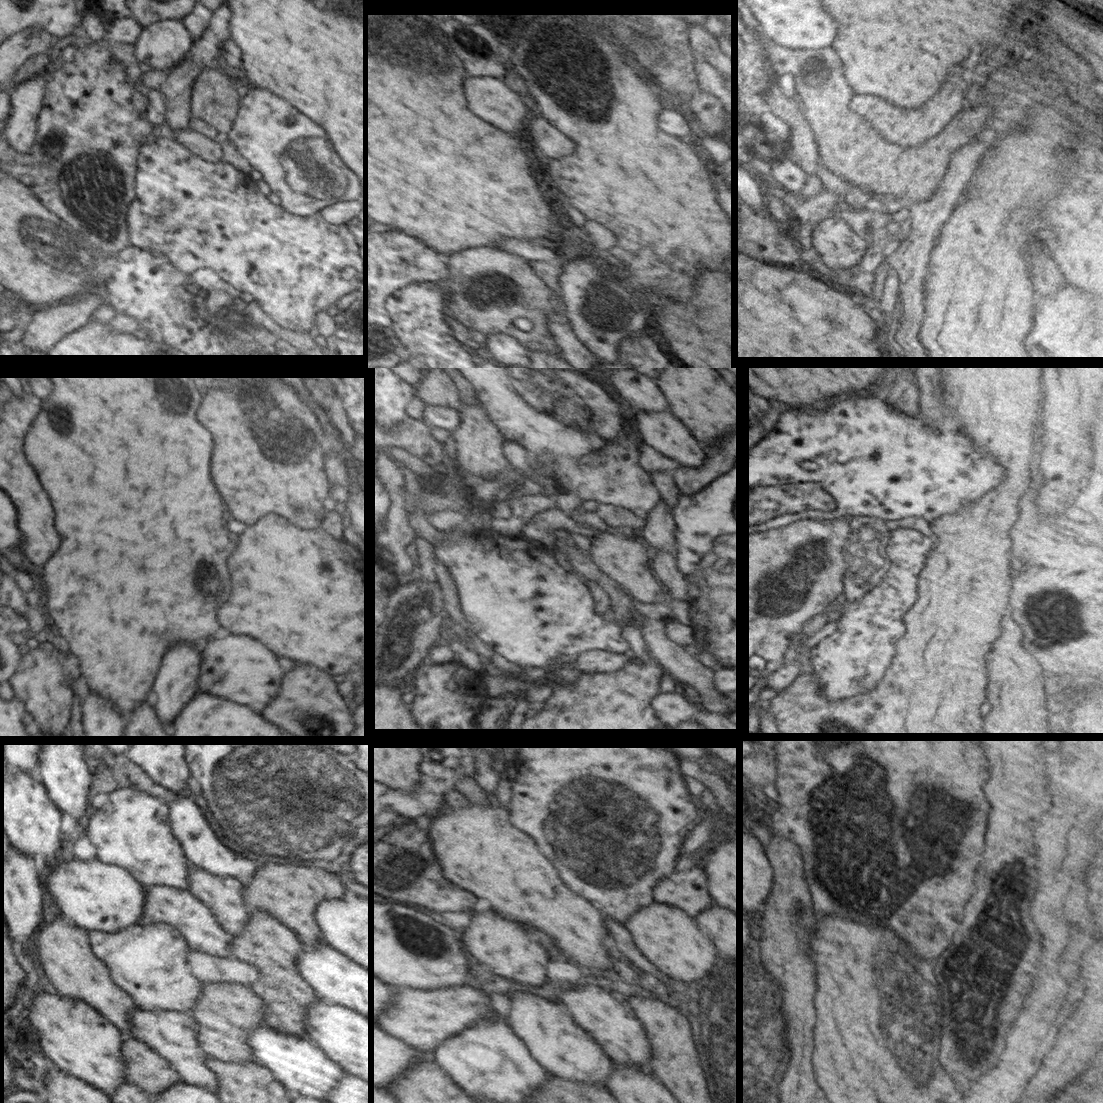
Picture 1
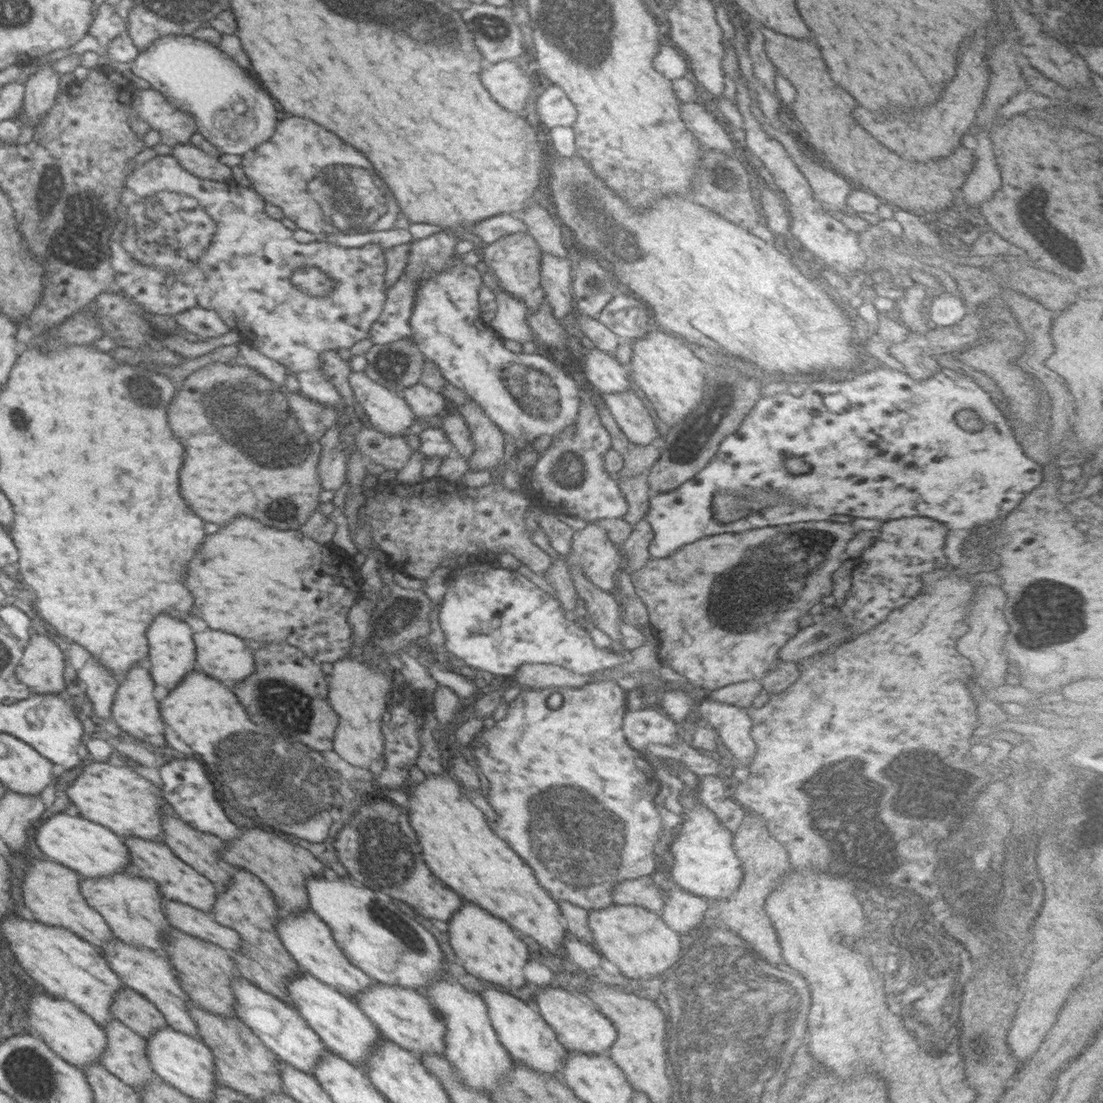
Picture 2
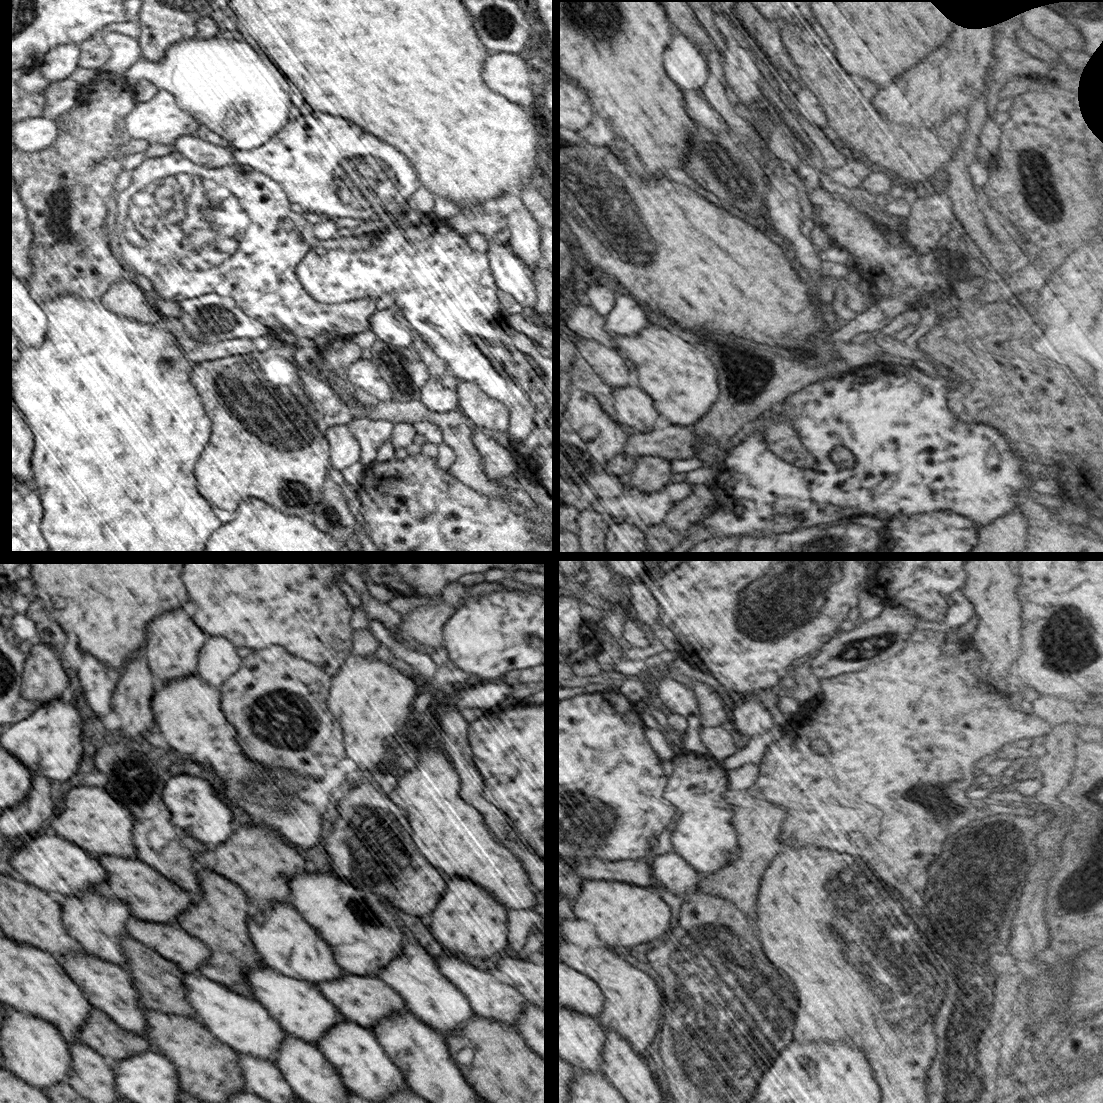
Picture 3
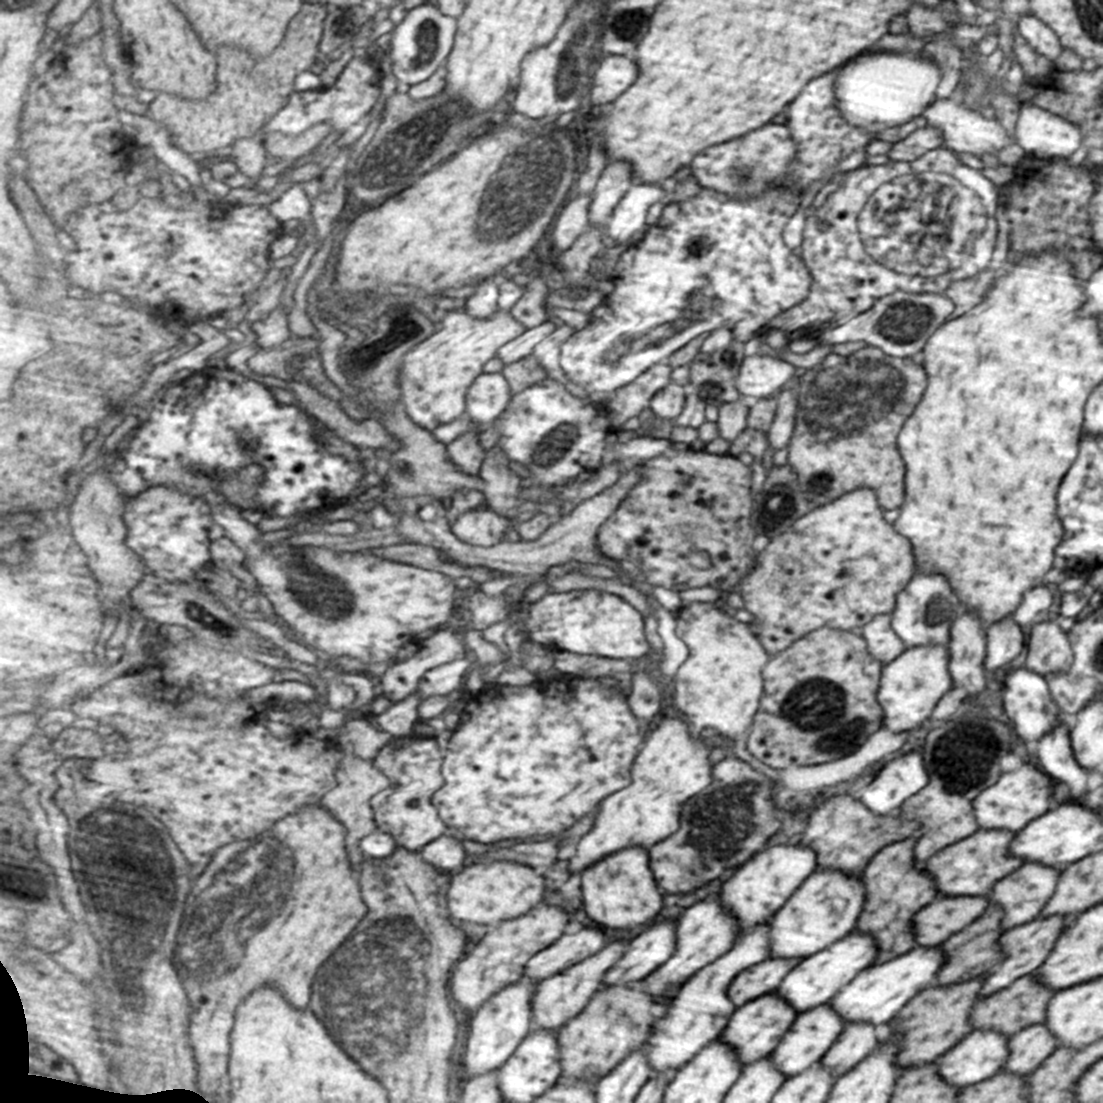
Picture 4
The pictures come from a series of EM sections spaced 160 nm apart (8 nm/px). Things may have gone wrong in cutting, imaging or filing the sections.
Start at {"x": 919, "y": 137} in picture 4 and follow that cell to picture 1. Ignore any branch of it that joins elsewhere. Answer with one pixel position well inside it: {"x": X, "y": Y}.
{"x": 209, "y": 150}

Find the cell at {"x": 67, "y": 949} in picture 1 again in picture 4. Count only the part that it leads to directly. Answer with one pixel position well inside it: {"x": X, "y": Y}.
{"x": 1087, "y": 881}

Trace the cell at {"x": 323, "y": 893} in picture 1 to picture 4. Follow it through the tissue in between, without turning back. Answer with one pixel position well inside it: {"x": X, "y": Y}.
{"x": 842, "y": 831}

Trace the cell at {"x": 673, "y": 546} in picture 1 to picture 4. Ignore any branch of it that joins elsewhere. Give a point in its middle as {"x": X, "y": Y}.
{"x": 465, "y": 453}

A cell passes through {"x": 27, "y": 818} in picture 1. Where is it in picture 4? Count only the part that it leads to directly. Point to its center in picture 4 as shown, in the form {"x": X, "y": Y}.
{"x": 1099, "y": 741}

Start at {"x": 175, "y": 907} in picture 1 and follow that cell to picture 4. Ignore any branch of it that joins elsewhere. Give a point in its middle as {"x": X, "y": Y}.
{"x": 969, "y": 867}

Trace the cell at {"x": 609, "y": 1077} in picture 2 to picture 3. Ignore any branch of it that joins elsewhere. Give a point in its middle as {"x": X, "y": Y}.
{"x": 580, "y": 1039}

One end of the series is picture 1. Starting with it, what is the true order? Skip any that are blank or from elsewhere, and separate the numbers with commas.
1, 2, 3, 4

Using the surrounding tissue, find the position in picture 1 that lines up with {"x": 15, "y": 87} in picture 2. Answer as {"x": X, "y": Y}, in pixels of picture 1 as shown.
{"x": 8, "y": 73}

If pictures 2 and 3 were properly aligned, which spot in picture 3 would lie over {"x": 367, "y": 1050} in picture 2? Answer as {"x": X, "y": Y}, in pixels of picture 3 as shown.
{"x": 353, "y": 1053}

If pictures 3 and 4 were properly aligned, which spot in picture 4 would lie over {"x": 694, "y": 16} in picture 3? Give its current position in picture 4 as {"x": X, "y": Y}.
{"x": 416, "y": 15}

